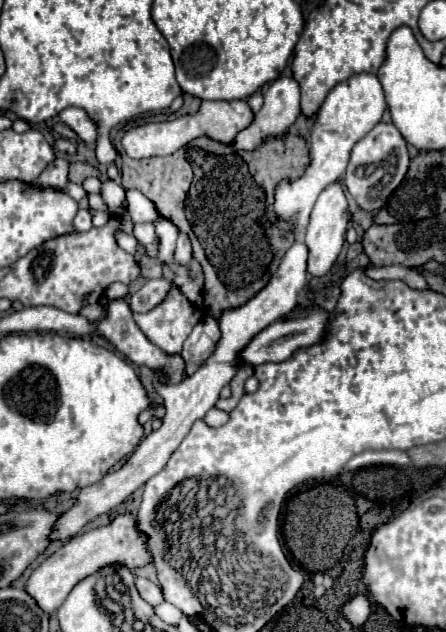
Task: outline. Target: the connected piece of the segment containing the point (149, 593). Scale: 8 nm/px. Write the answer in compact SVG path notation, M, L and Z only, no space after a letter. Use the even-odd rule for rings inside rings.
M138 578L138 580L136 580L136 588L138 588L140 596L142 596L148 604L152 604L152 606L156 606L156 604L160 604L160 602L164 600L162 588L160 588L156 582L152 582L152 580Z

